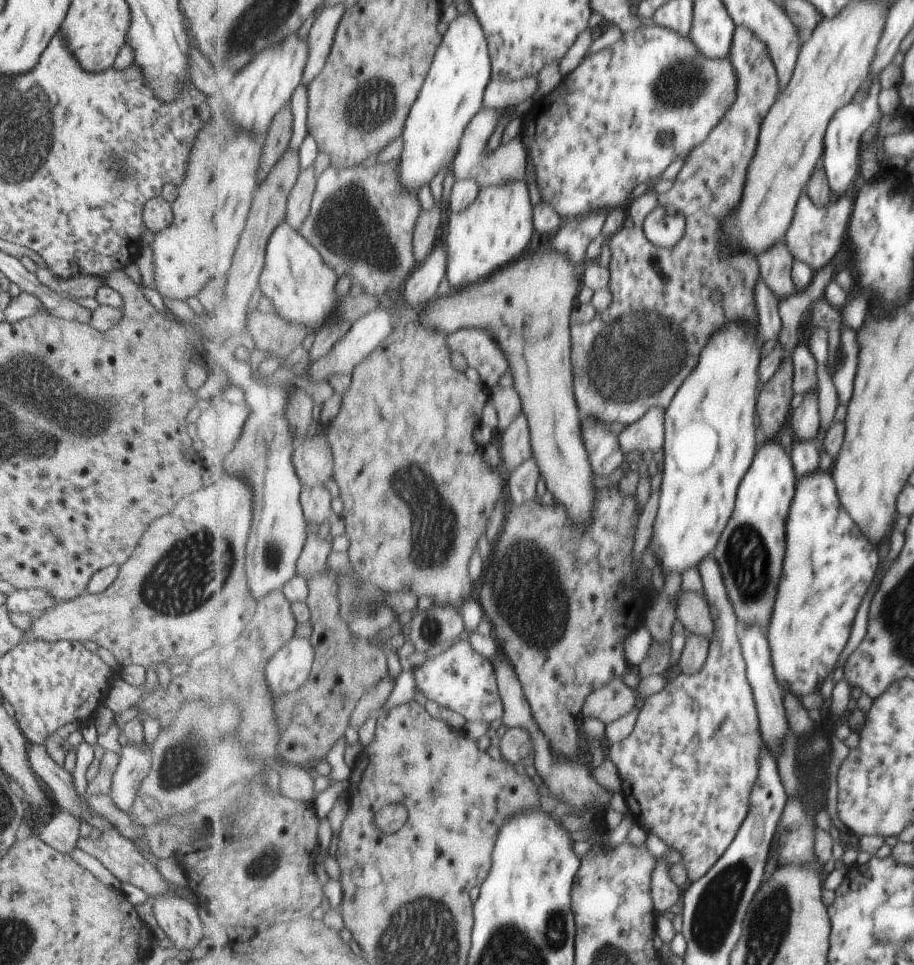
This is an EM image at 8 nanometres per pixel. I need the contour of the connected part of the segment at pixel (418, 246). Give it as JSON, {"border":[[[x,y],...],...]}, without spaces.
{"border":[[[434,200],[434,205],[430,209],[422,210],[418,218],[414,233],[414,253],[419,264],[428,258],[436,245],[435,240],[441,226],[441,213],[441,204]]]}

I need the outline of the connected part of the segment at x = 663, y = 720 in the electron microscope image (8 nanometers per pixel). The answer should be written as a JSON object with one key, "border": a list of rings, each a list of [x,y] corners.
{"border":[[[711,554],[705,557],[704,561],[700,562],[697,569],[702,579],[704,594],[708,598],[714,622],[714,635],[710,642],[710,651],[706,663],[698,673],[685,674],[681,672],[678,677],[667,682],[665,688],[660,693],[654,694],[645,700],[632,733],[620,741],[608,743],[606,748],[607,756],[611,757],[611,760],[617,765],[619,774],[621,775],[623,783],[622,793],[635,822],[639,823],[648,833],[658,836],[669,848],[680,852],[682,855],[681,862],[686,866],[691,882],[699,881],[700,878],[703,878],[721,860],[721,857],[728,852],[729,846],[736,840],[736,836],[739,834],[750,811],[751,793],[760,777],[762,749],[764,748],[764,738],[760,731],[760,717],[756,705],[756,695],[748,679],[748,663],[742,649],[740,622],[737,614],[735,614],[732,602],[729,600],[728,590],[726,589],[719,563],[716,561],[714,555]]]}

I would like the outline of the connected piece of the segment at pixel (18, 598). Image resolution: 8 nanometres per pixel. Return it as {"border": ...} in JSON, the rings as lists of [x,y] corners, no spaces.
{"border":[[[17,589],[4,600],[7,612],[41,614],[57,605],[56,600],[43,589]]]}

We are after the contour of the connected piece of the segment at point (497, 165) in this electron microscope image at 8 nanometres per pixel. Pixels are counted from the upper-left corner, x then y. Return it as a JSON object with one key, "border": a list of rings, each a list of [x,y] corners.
{"border":[[[484,108],[469,123],[460,142],[460,150],[451,167],[455,181],[464,181],[470,177],[477,181],[481,187],[488,187],[525,178],[525,166],[527,166],[529,154],[527,144],[521,135],[516,136],[506,144],[501,144],[494,150],[489,150],[489,138],[491,138],[491,134],[497,126],[497,120],[501,116],[503,116],[502,110]]]}

